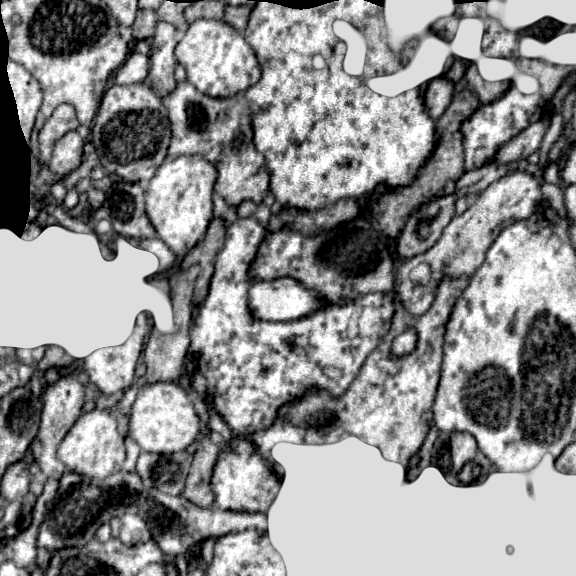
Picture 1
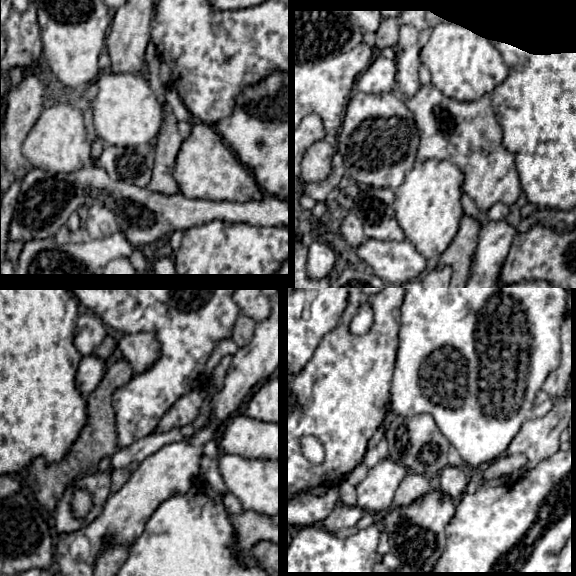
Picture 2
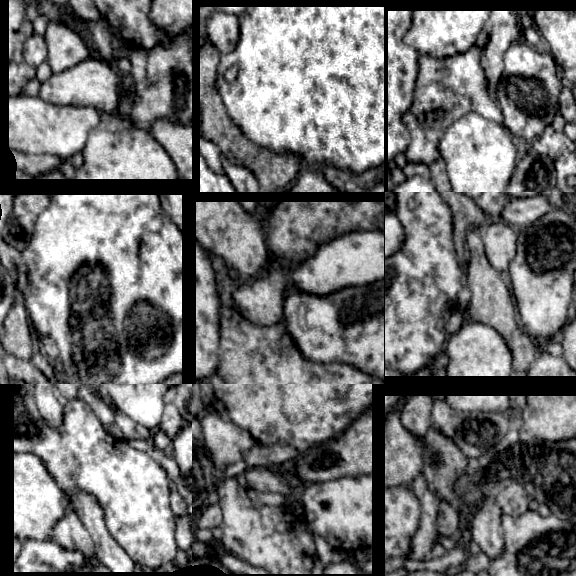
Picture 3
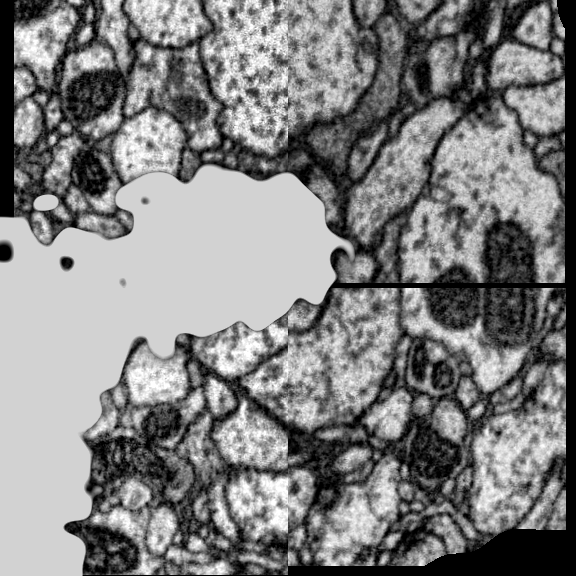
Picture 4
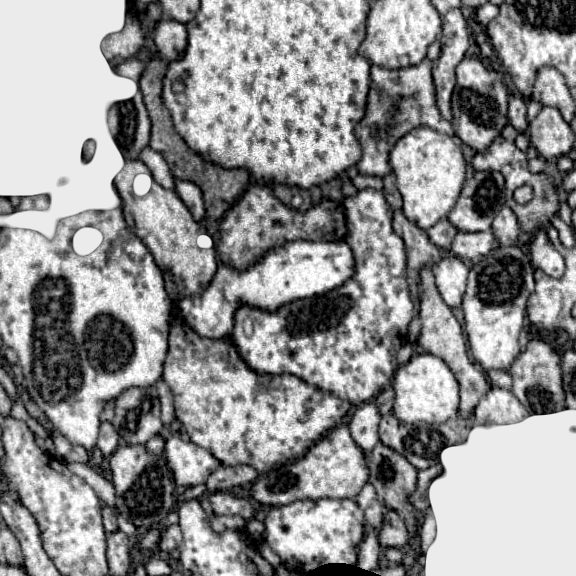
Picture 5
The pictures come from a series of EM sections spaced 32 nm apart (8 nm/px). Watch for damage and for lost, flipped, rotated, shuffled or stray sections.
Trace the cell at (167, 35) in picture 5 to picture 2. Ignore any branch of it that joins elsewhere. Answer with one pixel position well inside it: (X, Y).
(91, 370)

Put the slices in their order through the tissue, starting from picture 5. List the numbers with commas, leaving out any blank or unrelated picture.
5, 3, 4, 1, 2

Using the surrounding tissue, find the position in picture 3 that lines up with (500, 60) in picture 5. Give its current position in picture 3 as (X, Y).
(547, 46)

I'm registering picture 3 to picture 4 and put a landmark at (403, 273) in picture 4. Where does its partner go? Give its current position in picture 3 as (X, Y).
(211, 307)

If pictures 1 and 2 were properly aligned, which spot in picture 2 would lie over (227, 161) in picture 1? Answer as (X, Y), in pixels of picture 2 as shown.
(476, 164)

